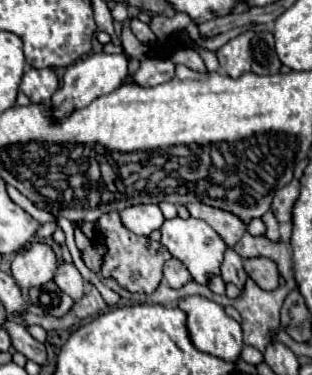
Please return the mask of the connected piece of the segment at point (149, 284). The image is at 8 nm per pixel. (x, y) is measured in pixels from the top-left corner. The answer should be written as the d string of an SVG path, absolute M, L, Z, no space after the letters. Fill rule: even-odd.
M118 212L104 214L98 220L98 228L100 228L100 234L96 236L96 242L106 248L106 254L102 258L102 276L114 278L128 292L152 294L162 282L162 268L172 258L170 252L160 242L152 242L146 236L130 234L130 230L122 226Z

